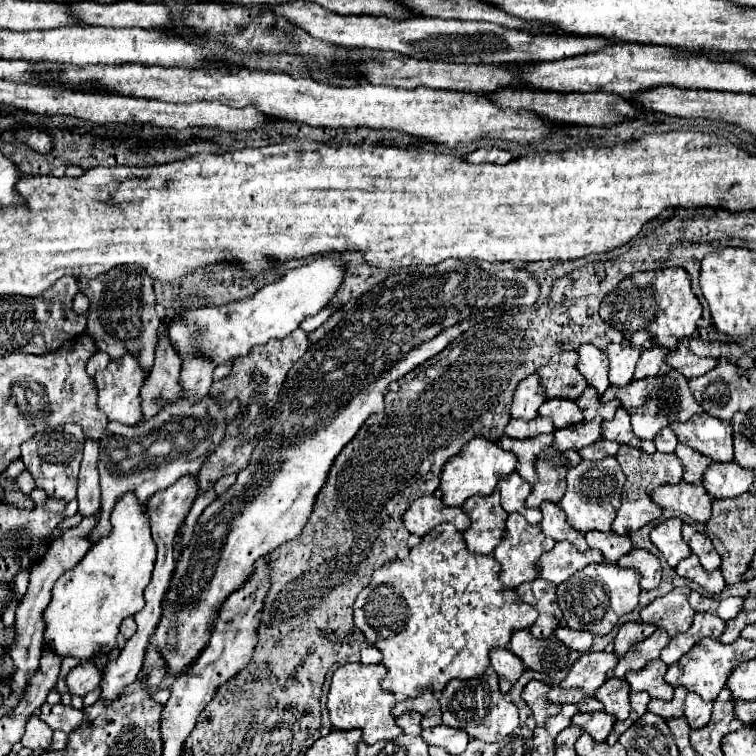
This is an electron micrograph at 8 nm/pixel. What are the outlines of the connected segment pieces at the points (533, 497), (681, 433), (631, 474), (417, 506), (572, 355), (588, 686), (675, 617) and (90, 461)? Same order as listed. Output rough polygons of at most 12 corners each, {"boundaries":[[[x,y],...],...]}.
{"boundaries":[[[554,448],[536,462],[538,484],[526,506],[560,502],[566,472],[580,462],[574,450]],[[710,414],[670,426],[678,442],[732,462],[732,424]],[[620,446],[626,480],[612,532],[662,516],[652,490],[682,482],[676,454]],[[422,496],[404,514],[404,526],[418,536],[440,522],[460,532],[470,528],[462,508],[438,496]],[[578,352],[538,368],[548,398],[578,400],[588,382]],[[584,652],[558,686],[594,696],[618,658]],[[688,586],[642,608],[640,620],[666,630],[688,630],[694,610]],[[86,440],[78,480],[78,514],[100,510],[98,442]]]}

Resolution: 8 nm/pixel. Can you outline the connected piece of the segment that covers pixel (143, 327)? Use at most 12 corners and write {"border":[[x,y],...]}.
{"border":[[138,266],[82,278],[88,326],[110,360],[154,368],[160,318]]}

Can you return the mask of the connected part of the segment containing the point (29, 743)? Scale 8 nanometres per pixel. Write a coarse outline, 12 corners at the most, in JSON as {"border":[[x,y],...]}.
{"border":[[30,716],[22,744],[48,750],[52,730],[38,716]]}

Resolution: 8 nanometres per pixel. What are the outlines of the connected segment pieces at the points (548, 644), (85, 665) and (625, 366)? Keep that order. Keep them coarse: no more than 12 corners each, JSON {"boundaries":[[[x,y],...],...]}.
{"boundaries":[[[516,630],[512,652],[526,668],[556,674],[568,668],[570,650],[550,638]],[[94,662],[70,670],[70,694],[86,696],[100,684],[102,672]],[[608,344],[610,384],[626,386],[634,376],[640,348]]]}

